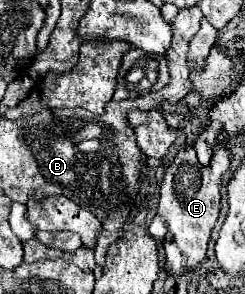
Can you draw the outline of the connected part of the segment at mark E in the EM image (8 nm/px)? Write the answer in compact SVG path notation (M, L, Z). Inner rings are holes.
M225 132L217 136L217 148L213 148L213 158L209 166L201 166L195 156L193 144L187 144L183 150L177 152L173 164L165 170L165 178L161 182L161 198L157 214L151 220L149 234L155 240L163 240L167 264L171 266L173 274L195 268L205 258L209 234L217 220L217 198L221 198L219 180L221 174L229 168L229 154L223 146L223 136Z

